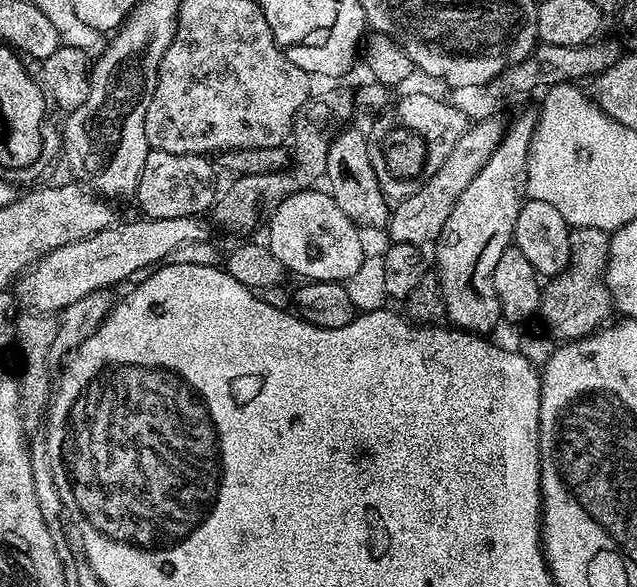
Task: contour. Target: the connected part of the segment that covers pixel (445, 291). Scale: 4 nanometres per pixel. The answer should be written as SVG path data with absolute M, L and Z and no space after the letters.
M532 111L520 112L512 121L507 121L500 144L490 154L489 160L478 171L466 190L462 191L455 206L450 210L449 217L446 218L445 228L441 230L439 239L434 244L436 249L434 268L440 278L440 293L444 295L446 320L451 327L462 328L466 332L488 334L496 323L501 323L500 300L494 290L494 270L498 266L498 258L502 258L504 251L513 243L520 205L526 199L528 150L537 119L537 113Z

